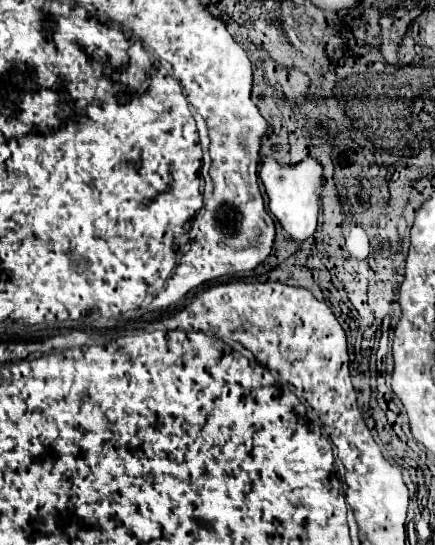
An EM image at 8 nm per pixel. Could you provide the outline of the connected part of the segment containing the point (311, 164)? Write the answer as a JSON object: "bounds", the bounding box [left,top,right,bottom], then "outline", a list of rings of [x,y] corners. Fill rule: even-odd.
{"bounds":[258,157,322,243],"outline":[[[262,157],[260,161],[262,163],[258,169],[258,177],[266,189],[270,213],[276,217],[276,221],[280,223],[280,227],[284,229],[290,241],[296,241],[296,243],[306,241],[316,231],[316,219],[318,219],[318,209],[320,209],[320,183],[322,183],[320,163],[308,157],[296,167],[280,169],[280,167],[274,167],[274,163],[266,157]]]}

